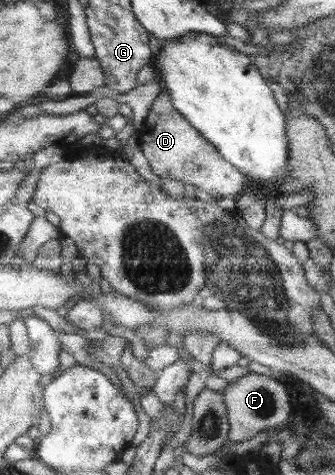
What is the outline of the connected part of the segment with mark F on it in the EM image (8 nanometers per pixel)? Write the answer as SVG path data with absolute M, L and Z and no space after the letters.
M249 373L232 382L224 390L223 394L226 400L228 417L230 420L230 435L225 448L227 448L229 443L238 443L245 442L245 440L251 440L253 436L257 436L257 434L259 434L262 430L269 432L271 430L278 429L279 427L288 427L289 416L291 416L291 412L293 412L291 402L289 402L289 392L287 392L287 386L285 386L285 384L281 384L279 380L275 380L275 377Z

